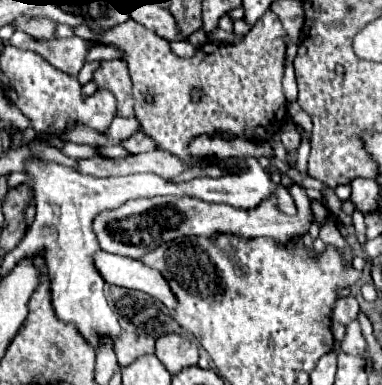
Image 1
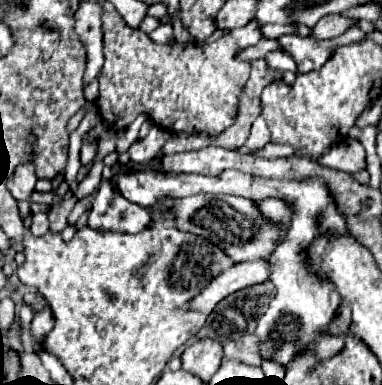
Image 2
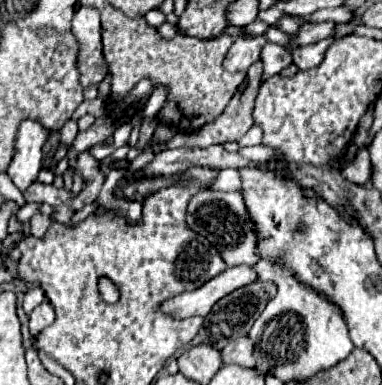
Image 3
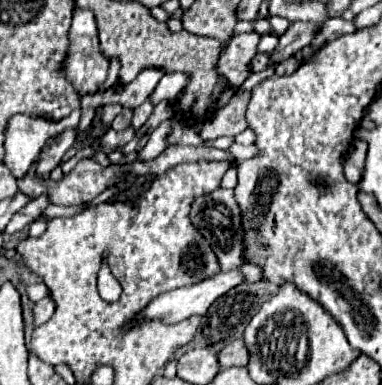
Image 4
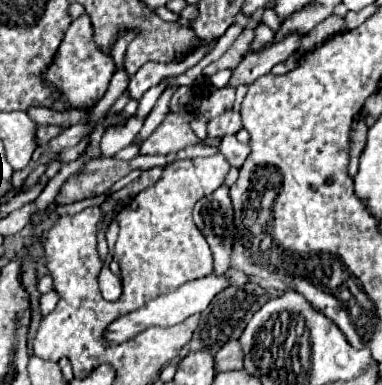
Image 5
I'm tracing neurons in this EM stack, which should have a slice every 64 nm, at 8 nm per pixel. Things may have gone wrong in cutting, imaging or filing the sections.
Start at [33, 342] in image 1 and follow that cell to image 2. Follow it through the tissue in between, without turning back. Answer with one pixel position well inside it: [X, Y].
[356, 369]

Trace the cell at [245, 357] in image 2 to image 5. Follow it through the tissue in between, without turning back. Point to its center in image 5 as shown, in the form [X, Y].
[230, 356]

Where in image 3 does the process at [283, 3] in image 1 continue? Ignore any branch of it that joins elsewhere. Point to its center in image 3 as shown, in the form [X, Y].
[87, 26]

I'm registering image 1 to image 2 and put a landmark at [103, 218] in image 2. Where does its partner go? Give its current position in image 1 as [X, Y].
[278, 218]

